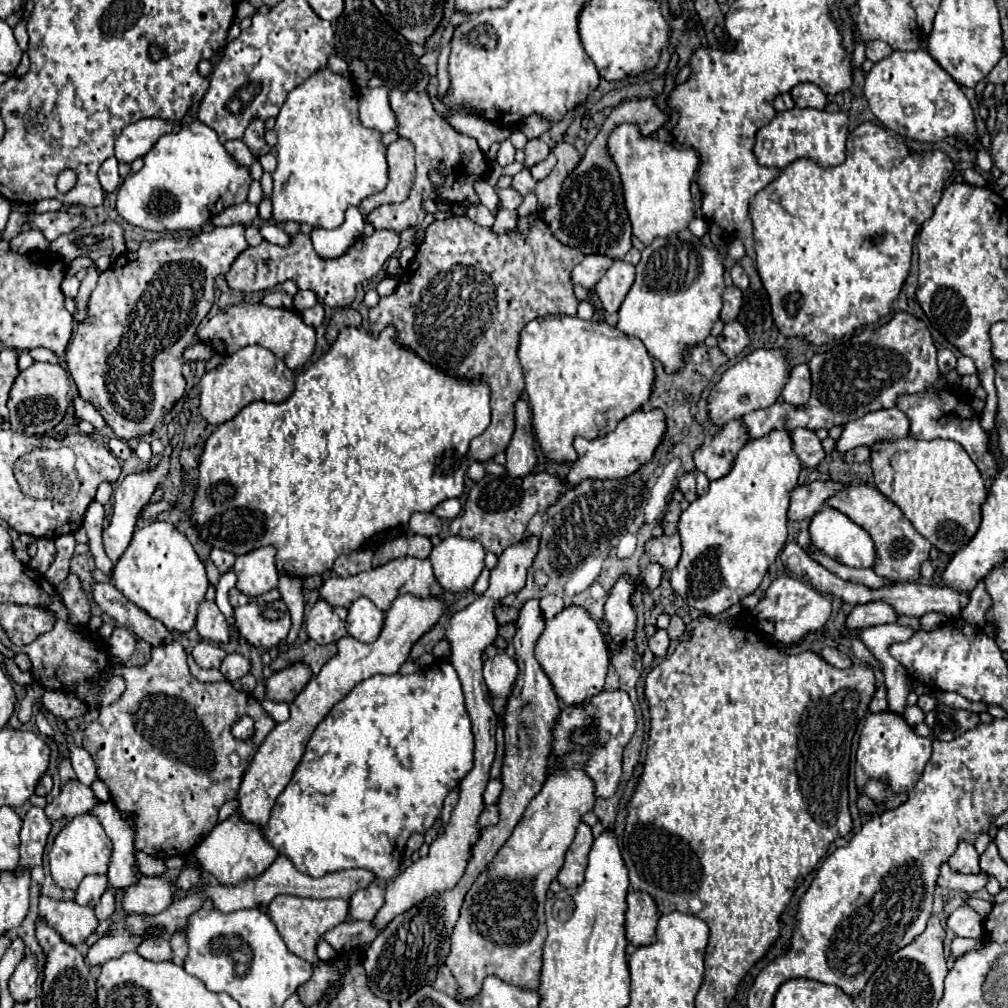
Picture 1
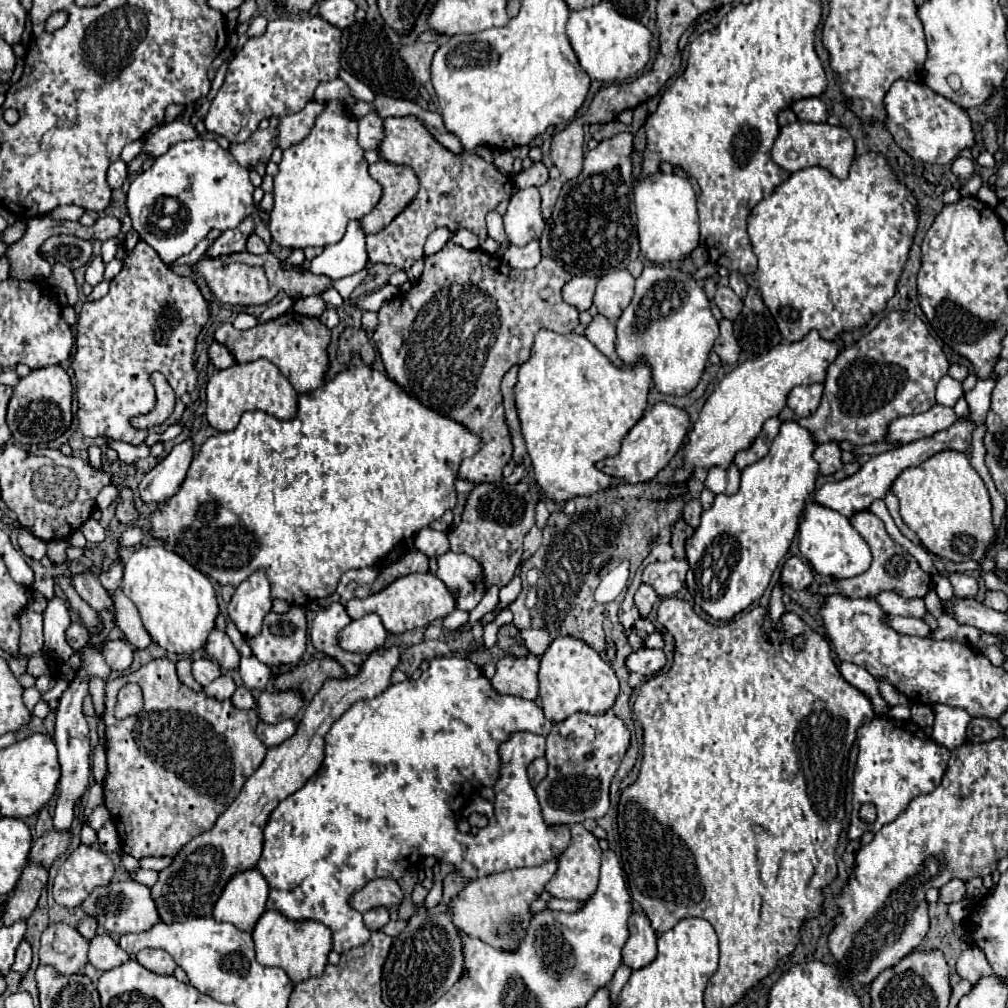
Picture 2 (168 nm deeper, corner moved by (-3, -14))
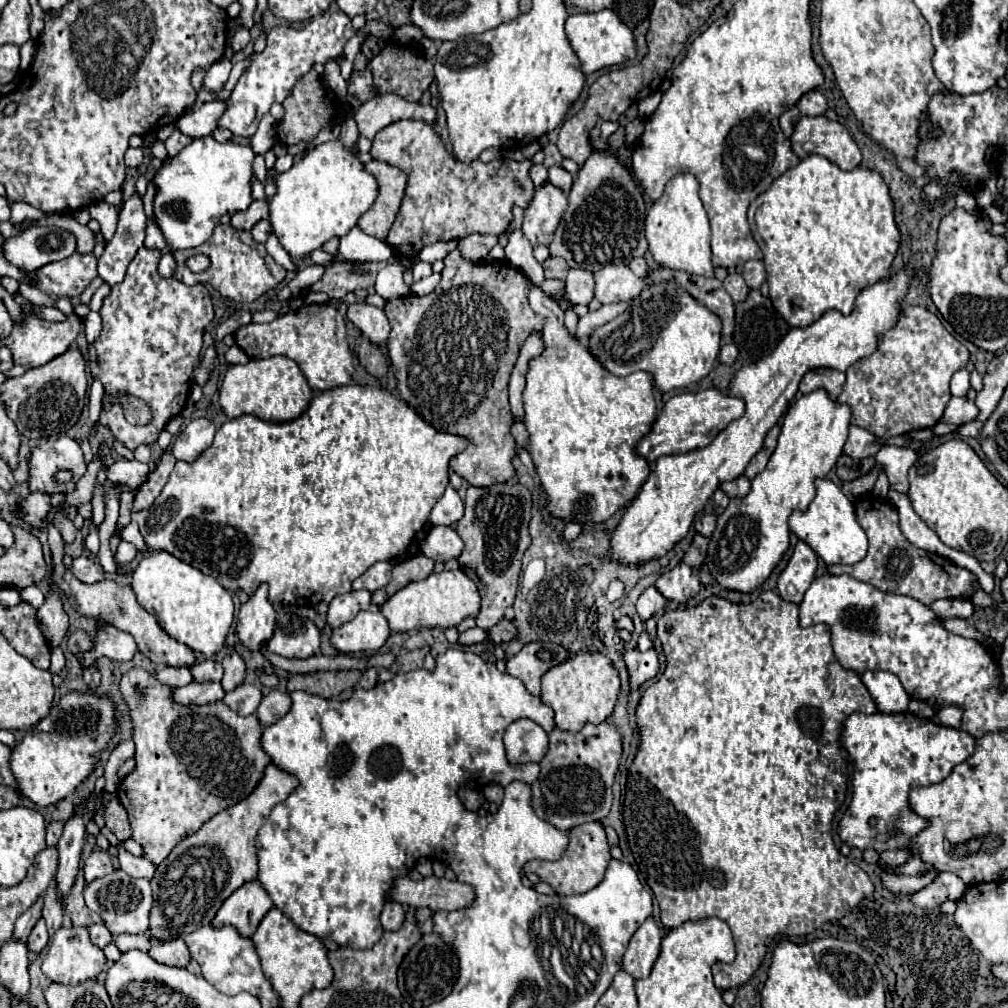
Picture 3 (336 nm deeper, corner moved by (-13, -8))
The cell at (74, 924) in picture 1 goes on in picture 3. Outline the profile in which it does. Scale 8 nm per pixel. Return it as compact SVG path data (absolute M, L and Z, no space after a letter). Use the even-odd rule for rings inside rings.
M61 927L51 941L51 947L45 953L43 959L43 973L47 975L49 981L53 983L63 983L63 985L79 985L83 981L89 979L97 979L97 975L103 971L107 959L103 955L101 949L97 949L91 941L89 941L89 933L85 927L71 927L65 929Z

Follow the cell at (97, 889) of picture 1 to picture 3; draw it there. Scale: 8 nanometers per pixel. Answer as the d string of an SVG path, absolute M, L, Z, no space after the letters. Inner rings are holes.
M103 923L91 925L91 927L89 927L89 935L91 935L91 943L97 945L99 949L103 949L103 947L109 945L109 943L113 943L113 935L111 935L111 931L109 931Z

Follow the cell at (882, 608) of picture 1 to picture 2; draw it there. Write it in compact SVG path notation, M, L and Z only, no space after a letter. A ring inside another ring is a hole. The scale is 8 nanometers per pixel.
M889 615L887 623L893 631L901 633L901 635L919 635L925 637L929 635L929 625L921 619L915 617L901 617L901 615Z

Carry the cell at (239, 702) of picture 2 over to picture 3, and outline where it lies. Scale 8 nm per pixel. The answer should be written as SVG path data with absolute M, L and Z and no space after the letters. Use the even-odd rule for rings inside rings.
M243 683L237 689L233 689L231 693L227 693L221 701L239 715L251 715L257 711L261 697L263 697L263 693L255 685Z

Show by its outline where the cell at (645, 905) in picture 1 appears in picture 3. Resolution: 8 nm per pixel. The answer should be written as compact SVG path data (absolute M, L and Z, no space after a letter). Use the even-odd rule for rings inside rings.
M649 917L631 937L629 947L623 955L621 969L633 975L633 979L643 979L651 973L651 967L659 955L661 947L661 931L655 925L653 917Z

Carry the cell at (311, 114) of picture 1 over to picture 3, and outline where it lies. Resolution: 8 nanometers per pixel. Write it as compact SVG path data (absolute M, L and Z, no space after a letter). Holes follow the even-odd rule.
M327 141L315 147L313 151L309 151L297 165L281 173L275 179L275 185L277 185L277 193L269 201L269 221L271 221L273 233L277 235L283 249L291 255L291 259L303 259L315 249L319 249L331 237L343 237L345 233L349 233L357 225L357 219L377 199L375 177L365 173L363 163L357 159L357 155L347 151L339 141Z

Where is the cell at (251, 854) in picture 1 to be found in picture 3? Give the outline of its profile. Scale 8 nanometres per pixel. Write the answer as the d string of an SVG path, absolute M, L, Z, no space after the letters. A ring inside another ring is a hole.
M249 881L249 885L241 885L241 889L237 889L237 893L233 893L225 905L221 905L211 925L215 929L231 925L241 937L251 937L271 907L273 901L269 901L269 895L265 889L261 889L261 883Z

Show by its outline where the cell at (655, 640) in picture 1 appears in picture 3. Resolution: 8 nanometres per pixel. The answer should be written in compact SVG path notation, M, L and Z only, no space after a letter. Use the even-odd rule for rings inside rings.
M639 649L627 651L625 663L627 663L627 671L629 671L631 691L639 689L645 681L653 679L659 673L659 657L657 657L655 649L649 649L645 653L641 653Z

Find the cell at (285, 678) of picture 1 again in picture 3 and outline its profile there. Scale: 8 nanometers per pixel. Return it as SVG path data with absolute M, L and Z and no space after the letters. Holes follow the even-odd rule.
M273 689L271 693L267 693L261 701L261 705L257 707L257 719L263 727L277 723L281 717L285 717L285 713L289 711L291 705L291 697L289 693L281 693L277 689Z

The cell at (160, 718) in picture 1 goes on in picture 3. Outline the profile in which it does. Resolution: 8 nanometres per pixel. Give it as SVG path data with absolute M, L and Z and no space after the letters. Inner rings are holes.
M131 669L123 675L121 693L131 709L131 719L135 725L133 739L137 747L137 767L119 783L117 797L129 813L131 839L135 839L143 847L145 859L149 859L153 865L159 865L179 841L195 833L205 821L249 797L271 761L269 755L261 749L259 739L263 729L255 715L241 717L233 713L223 701L199 707L177 705L171 701L171 687L161 685L143 669Z

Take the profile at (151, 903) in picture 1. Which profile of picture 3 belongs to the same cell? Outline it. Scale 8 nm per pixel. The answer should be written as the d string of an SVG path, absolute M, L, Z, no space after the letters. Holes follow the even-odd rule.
M117 869L87 885L85 903L91 911L95 911L103 919L103 923L107 925L107 929L113 935L145 933L145 929L149 929L149 909L153 905L153 897L151 897L147 879L133 879L127 873L123 873L121 869Z

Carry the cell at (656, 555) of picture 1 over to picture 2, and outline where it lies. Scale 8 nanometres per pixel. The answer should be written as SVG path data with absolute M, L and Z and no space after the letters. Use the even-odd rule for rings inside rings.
M687 559L655 561L655 563L649 563L645 567L643 583L651 585L657 591L657 595L671 597L671 595L675 595L683 587L687 571L689 571Z

